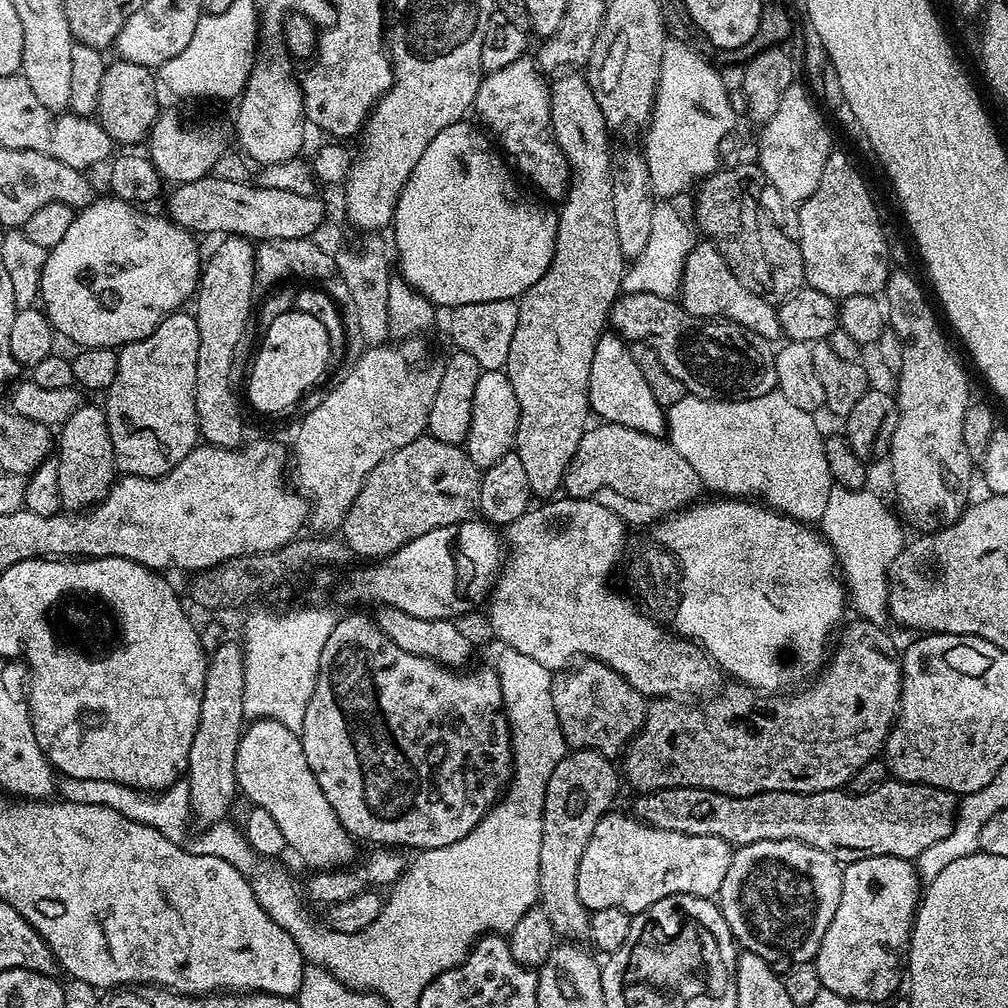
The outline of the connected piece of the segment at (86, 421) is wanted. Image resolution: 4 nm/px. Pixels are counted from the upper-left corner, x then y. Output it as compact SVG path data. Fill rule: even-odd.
M88 402L81 403L80 408L70 414L68 421L59 425L54 459L58 466L58 494L64 492L61 509L87 510L99 504L118 479L107 411L103 407L95 408Z

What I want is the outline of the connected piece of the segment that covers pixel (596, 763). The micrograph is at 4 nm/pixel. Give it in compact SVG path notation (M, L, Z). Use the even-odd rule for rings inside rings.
M572 750L554 766L550 782L546 782L544 817L542 818L542 854L540 855L539 903L550 914L550 922L557 930L569 932L576 942L587 937L584 919L590 913L578 898L578 862L586 854L586 842L594 834L594 826L613 807L616 787L622 784L621 777L611 759L600 752Z

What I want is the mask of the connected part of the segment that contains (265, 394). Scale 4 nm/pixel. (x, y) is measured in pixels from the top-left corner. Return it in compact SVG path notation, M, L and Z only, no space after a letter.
M295 310L280 312L268 324L264 332L264 341L256 352L256 361L252 364L252 373L248 376L248 400L260 412L284 412L291 404L296 404L320 379L330 365L330 342L326 338L326 326L310 314Z

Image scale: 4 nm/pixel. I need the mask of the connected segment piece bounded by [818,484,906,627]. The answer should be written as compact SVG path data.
M833 485L818 526L821 535L831 545L839 569L845 576L851 607L853 604L856 614L861 619L883 627L890 618L888 614L889 568L894 558L904 549L906 537L889 508L878 495L868 491L864 488Z

